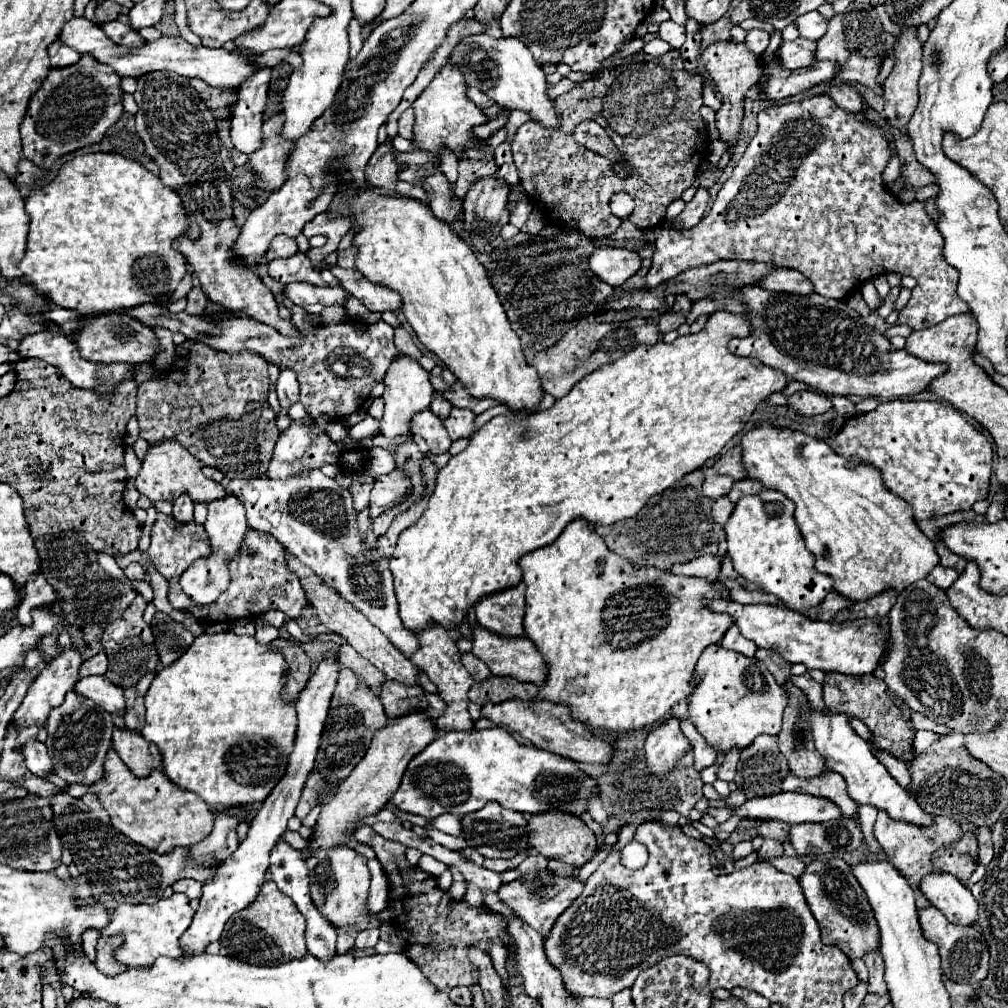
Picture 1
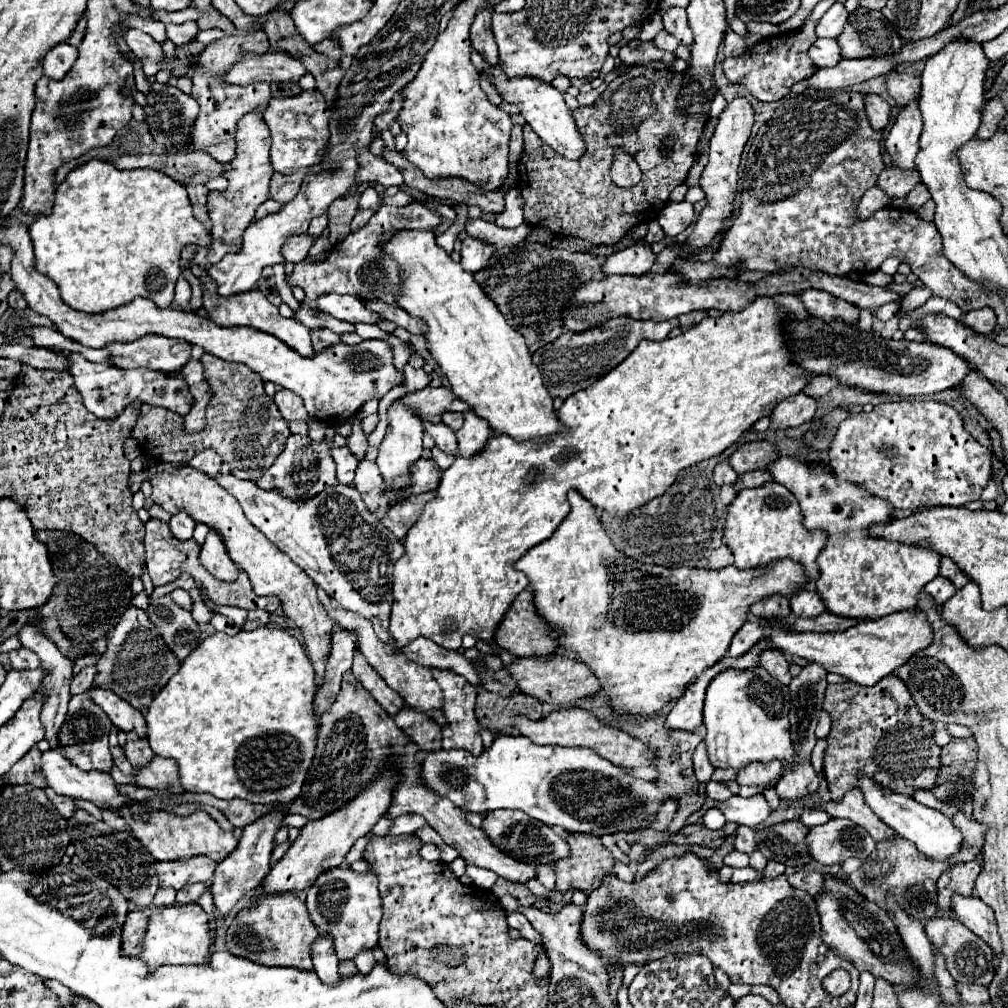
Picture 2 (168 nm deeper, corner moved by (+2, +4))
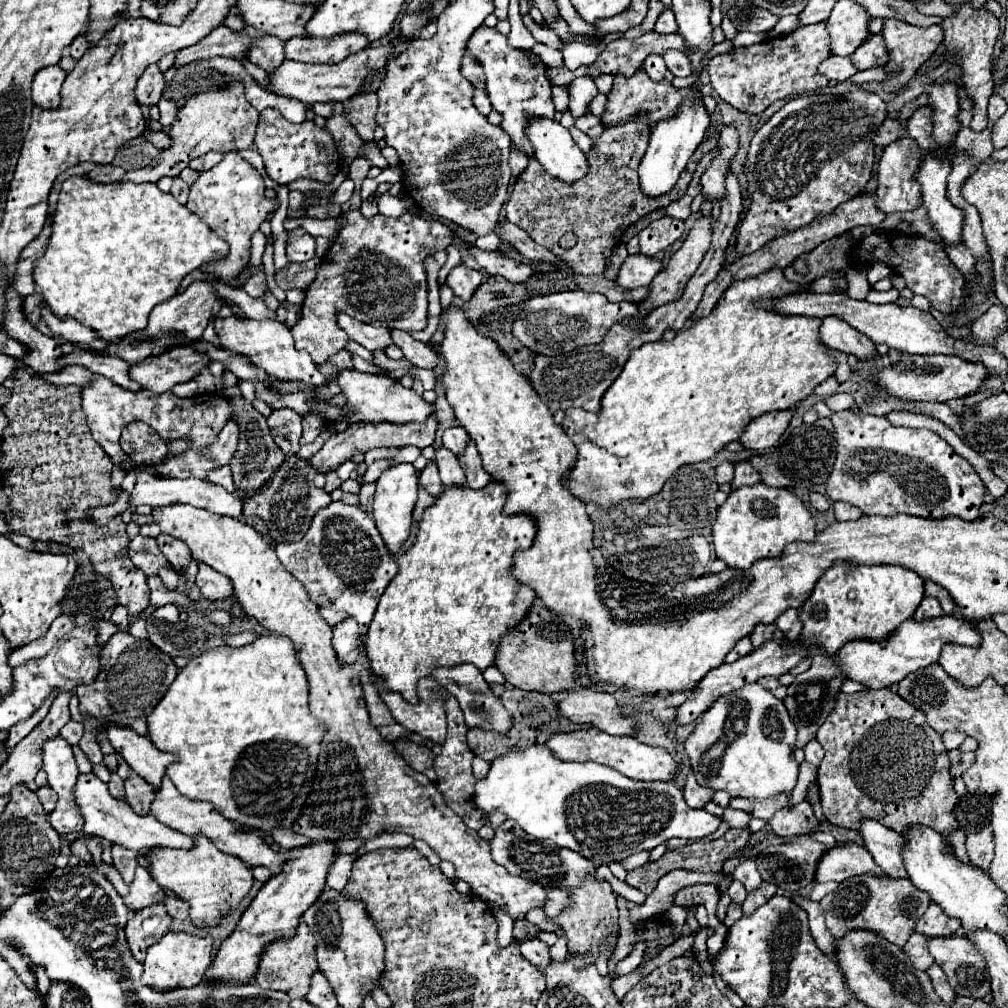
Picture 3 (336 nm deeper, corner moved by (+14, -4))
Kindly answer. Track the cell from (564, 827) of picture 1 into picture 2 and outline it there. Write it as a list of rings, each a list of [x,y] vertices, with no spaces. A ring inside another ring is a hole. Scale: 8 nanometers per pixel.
[[[569,833],[567,841],[571,847],[571,857],[555,863],[557,891],[567,893],[573,889],[589,895],[601,885],[605,875],[613,873],[615,859],[611,851],[605,849],[603,843],[593,835]]]

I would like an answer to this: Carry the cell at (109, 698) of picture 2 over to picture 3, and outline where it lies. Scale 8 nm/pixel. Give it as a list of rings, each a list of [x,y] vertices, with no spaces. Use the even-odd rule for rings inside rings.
[[[107,723],[105,729],[115,751],[123,755],[123,759],[133,767],[135,773],[139,773],[147,783],[157,787],[157,783],[161,783],[165,775],[165,767],[173,763],[173,755],[159,751],[145,735],[139,735],[129,727]]]

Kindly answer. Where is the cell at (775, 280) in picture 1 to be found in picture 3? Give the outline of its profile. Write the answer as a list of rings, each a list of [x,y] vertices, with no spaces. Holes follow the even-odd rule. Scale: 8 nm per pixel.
[[[833,315],[821,319],[819,335],[827,347],[839,349],[843,353],[853,353],[861,361],[871,357],[875,351],[875,345],[869,343],[869,339],[865,335],[861,335],[859,331],[853,331],[853,327],[849,327],[849,323],[845,323],[843,319],[833,317]]]

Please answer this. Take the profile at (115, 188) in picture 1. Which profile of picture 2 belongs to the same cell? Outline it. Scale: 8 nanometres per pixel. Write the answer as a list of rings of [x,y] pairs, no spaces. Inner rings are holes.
[[[91,159],[73,169],[57,187],[51,215],[39,215],[29,229],[35,245],[35,267],[59,287],[63,301],[85,313],[105,313],[131,303],[135,297],[151,299],[157,307],[169,307],[179,279],[179,259],[187,245],[209,247],[213,238],[201,221],[193,217],[193,207],[181,183],[155,169],[119,171],[113,165]]]

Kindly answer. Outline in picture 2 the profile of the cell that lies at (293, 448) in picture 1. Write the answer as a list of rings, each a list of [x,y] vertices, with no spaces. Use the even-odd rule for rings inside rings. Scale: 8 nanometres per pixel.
[[[291,435],[287,439],[287,445],[283,453],[275,459],[269,471],[257,481],[261,489],[279,489],[281,495],[287,499],[311,499],[313,495],[319,495],[325,491],[325,487],[335,487],[337,485],[337,475],[335,475],[335,461],[331,457],[329,443],[317,443],[311,437],[303,435]]]

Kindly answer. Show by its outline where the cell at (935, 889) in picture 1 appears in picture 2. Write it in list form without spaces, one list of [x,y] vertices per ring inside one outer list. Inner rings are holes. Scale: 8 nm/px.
[[[953,895],[953,913],[957,913],[957,919],[977,937],[981,937],[995,951],[995,955],[1001,955],[1001,937],[997,931],[997,919],[989,905],[985,905],[977,897],[965,899],[961,895]]]

